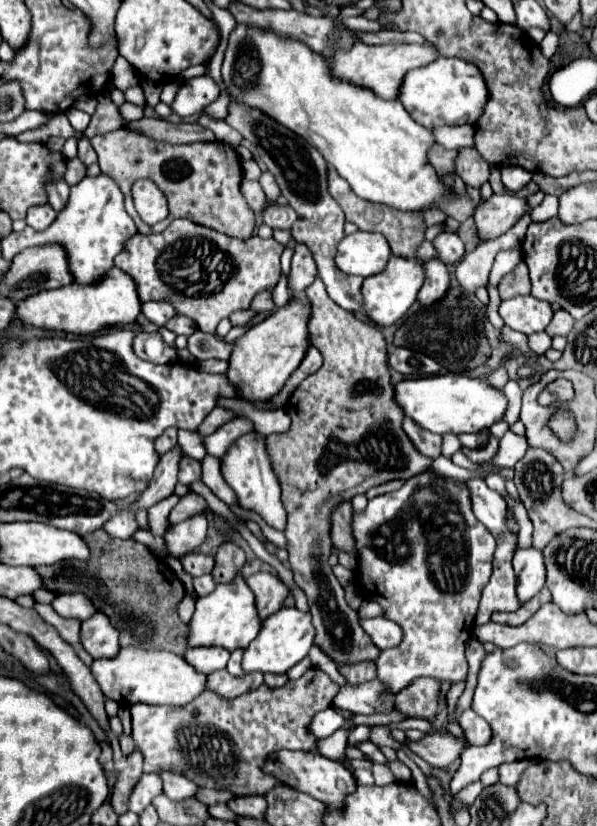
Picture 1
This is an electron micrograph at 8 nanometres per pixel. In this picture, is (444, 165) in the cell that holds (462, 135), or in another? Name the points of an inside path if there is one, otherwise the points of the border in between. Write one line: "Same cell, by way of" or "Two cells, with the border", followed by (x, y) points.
Two cells, with the border (435, 143), (441, 144), (444, 148), (447, 148), (448, 150), (459, 149)

